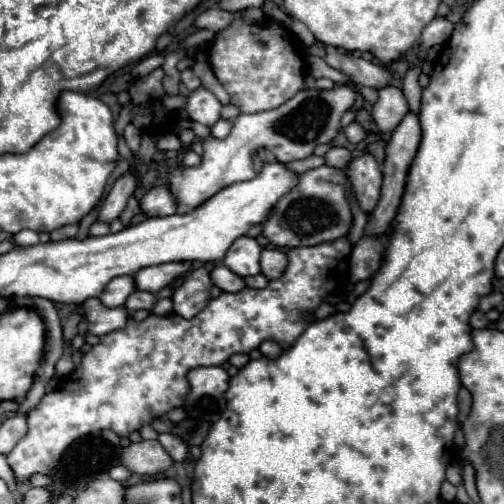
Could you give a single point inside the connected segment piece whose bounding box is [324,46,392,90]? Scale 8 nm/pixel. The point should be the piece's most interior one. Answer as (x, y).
(376, 76)

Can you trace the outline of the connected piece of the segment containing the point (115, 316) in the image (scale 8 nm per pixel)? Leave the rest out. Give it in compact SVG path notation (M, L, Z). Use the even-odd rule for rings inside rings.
M88 298L82 306L84 306L84 318L88 322L90 334L104 336L108 332L114 332L126 326L128 310L124 306L108 308L108 306L102 306L98 298Z

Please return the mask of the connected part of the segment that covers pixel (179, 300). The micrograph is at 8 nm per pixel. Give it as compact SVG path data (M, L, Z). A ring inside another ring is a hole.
M196 268L192 270L180 288L176 288L172 302L174 302L174 312L184 316L184 318L194 318L210 298L210 276L206 268Z

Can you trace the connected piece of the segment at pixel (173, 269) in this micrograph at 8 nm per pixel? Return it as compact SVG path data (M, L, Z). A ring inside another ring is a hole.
M166 262L158 266L148 266L136 272L136 288L146 290L146 292L158 292L176 278L184 276L192 268L192 262Z

